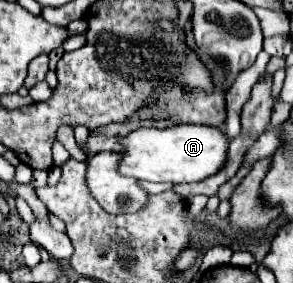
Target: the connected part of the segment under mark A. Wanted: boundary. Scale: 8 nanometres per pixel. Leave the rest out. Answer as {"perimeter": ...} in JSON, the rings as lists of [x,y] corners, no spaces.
{"perimeter":[[[182,123],[168,129],[136,129],[122,139],[122,145],[126,149],[122,151],[120,173],[136,177],[140,181],[170,181],[176,185],[198,183],[216,175],[216,171],[224,167],[228,143],[230,139],[222,129],[208,125]]]}

